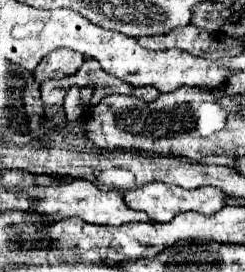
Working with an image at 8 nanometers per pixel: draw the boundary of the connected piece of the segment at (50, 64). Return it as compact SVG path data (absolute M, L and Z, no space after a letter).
M55 49L43 57L39 67L33 71L33 77L41 83L45 79L63 79L67 75L75 75L75 71L83 65L83 55L71 49Z

